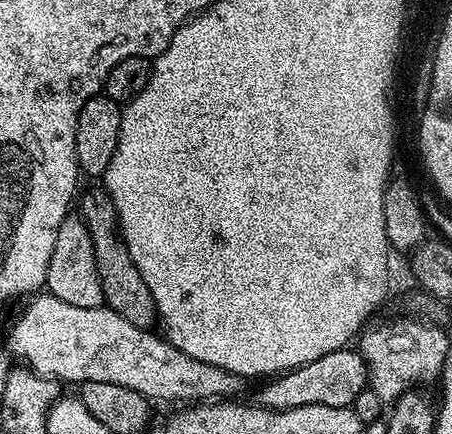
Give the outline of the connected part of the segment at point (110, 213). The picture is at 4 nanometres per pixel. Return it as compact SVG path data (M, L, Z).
M98 189L82 194L79 214L89 224L91 245L95 249L95 269L99 273L99 285L103 285L104 306L110 307L119 317L131 321L131 325L152 328L159 316L155 297L151 297L151 289L147 289L147 281L139 273L135 261L131 261L131 253L127 249L121 228L117 222L117 210L111 201L108 191Z

